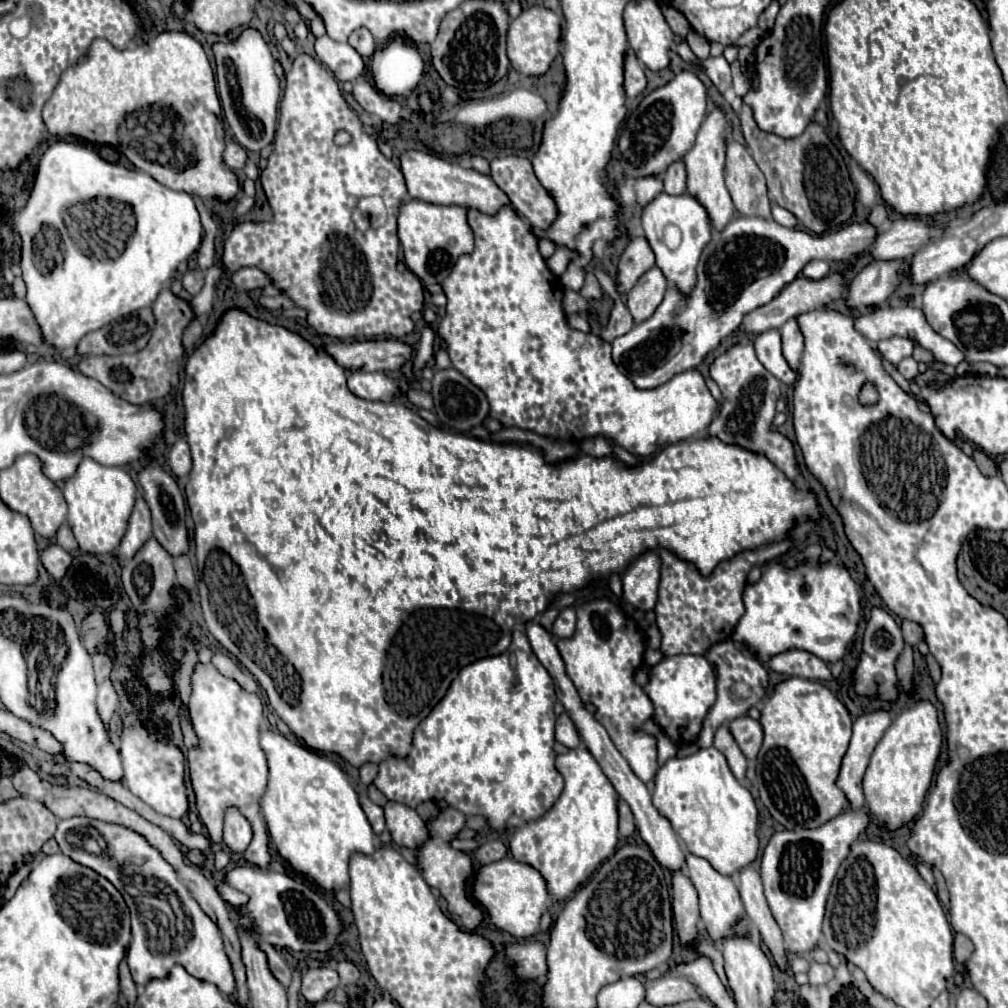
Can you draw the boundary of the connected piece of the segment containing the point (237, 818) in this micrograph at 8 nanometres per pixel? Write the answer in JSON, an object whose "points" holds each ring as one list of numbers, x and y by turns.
{"points":[[228,809,224,817,224,843,234,853,244,853,252,841,252,827,238,809]]}

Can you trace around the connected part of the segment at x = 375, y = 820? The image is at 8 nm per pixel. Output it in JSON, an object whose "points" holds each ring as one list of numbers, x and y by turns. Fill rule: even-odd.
{"points":[[360,797,360,805,362,805,362,811,366,813,366,817,368,817,368,821,370,821,374,833,380,835,380,833,386,829,384,811,368,799,368,797]]}

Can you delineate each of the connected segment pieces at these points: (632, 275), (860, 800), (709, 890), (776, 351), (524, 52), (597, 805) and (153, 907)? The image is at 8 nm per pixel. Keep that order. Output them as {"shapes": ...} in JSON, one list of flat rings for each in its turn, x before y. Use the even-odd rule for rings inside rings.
{"shapes":[[[644,237,630,241,618,261,618,271,616,271,618,293,620,295,628,293,636,285,640,275,646,273,650,267,654,267,654,253,648,241]],[[874,711,858,717,852,727,852,739,846,755,842,757,842,767,836,779,838,787,844,791,850,803,850,811,862,809,866,803,862,793,862,777,874,747,882,739,884,731,890,727,890,721,892,719,886,711]],[[686,853,686,873,698,891,700,915,702,915,706,933,714,943,720,943,726,937,750,937,752,935,750,919,742,907,742,899,738,895,738,887,732,877,720,875,716,869,712,869,712,865,706,859,700,859,692,853]],[[764,331,754,339,754,349,760,363,782,383,792,385,796,381,796,373,790,369,782,355,782,343,778,331]],[[546,7,524,9,508,27,508,59,522,75,544,75,560,49,560,17]],[[580,745,566,755,558,755,556,769,564,777,562,795,544,817,516,829,508,849,514,861,534,867,546,879,552,899,564,901,614,855,618,845,618,809,612,783,586,747]],[[74,817,58,821,56,841,64,855,98,871,124,895,132,917,132,943,128,949,128,965,136,985,146,985,150,983,150,979,164,979,166,975,170,975,174,965,182,965,192,977,214,983,224,995,234,993,236,983,230,961,224,953,218,927,200,909,190,891,178,881,174,867,166,863,162,855,146,843,144,837,120,825,102,823,88,817],[96,839,106,839,106,859,110,865,102,861,98,851,84,847,84,843,92,843]]]}

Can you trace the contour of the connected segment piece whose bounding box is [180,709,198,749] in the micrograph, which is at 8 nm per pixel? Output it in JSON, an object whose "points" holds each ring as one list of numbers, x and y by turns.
{"points":[[182,709,180,711,180,715,182,715,182,731,184,731,184,745,190,749,192,745,196,745,198,743,198,737,196,737,196,733,194,733,194,729,192,729,192,725,186,721,186,709]]}

